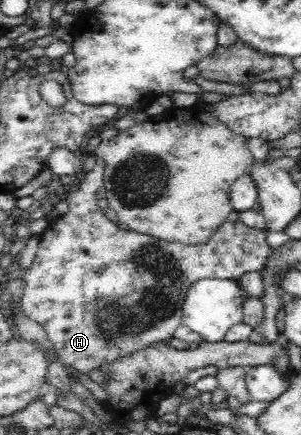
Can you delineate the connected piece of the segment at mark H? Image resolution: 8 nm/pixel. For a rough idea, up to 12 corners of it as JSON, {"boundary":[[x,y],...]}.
{"boundary":[[100,164],[41,233],[21,306],[79,380],[171,340],[200,279],[260,271],[267,230],[119,229]]}

